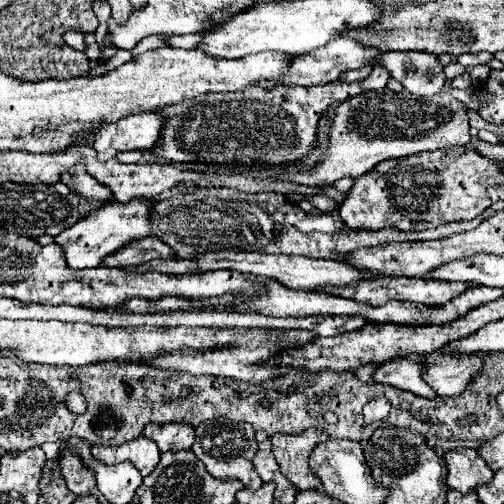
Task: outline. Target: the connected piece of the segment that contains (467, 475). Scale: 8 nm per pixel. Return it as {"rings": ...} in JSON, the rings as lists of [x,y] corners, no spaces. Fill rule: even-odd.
{"rings":[[[473,448],[445,452],[443,458],[447,462],[445,484],[451,490],[469,494],[471,490],[477,490],[481,484],[493,480],[493,470],[485,464],[485,460],[481,460],[479,452]]]}

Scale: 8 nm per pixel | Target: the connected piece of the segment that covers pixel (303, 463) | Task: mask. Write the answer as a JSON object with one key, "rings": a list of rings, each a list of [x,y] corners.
{"rings":[[[305,430],[301,434],[275,434],[273,442],[273,456],[281,466],[281,472],[297,490],[321,490],[321,480],[311,474],[309,456],[313,448],[327,440],[327,434],[321,430]]]}

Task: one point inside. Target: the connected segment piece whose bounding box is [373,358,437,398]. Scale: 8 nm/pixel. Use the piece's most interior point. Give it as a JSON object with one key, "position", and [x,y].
{"position":[404,373]}

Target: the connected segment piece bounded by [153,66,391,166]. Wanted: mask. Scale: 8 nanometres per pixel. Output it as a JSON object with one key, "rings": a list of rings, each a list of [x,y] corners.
{"rings":[[[375,66],[371,76],[367,80],[361,80],[361,82],[331,82],[331,84],[317,84],[317,86],[311,86],[311,88],[303,88],[303,86],[275,86],[273,90],[263,90],[263,88],[245,88],[245,92],[221,92],[217,96],[203,96],[201,100],[185,100],[185,104],[173,104],[173,108],[165,108],[165,112],[161,112],[167,122],[165,122],[165,132],[161,134],[161,140],[157,142],[157,146],[153,148],[157,152],[159,158],[163,158],[165,162],[219,162],[219,164],[241,164],[241,166],[249,166],[253,162],[257,164],[283,164],[283,162],[293,162],[293,160],[301,160],[307,156],[309,148],[313,146],[315,142],[315,128],[317,128],[317,120],[319,116],[333,104],[333,102],[341,102],[341,100],[347,100],[351,96],[357,96],[361,92],[367,92],[367,90],[383,90],[387,86],[387,82],[391,80],[391,74],[387,68],[383,66]]]}

